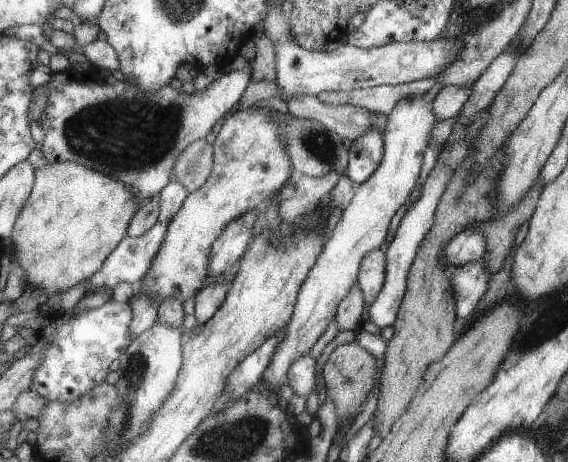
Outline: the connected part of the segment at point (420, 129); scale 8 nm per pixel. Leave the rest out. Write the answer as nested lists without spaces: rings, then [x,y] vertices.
[[[416,95],[412,99],[406,97],[387,115],[388,123],[383,133],[383,160],[376,171],[358,187],[351,203],[336,222],[333,234],[324,244],[319,260],[304,281],[286,333],[276,345],[276,353],[262,375],[268,389],[276,389],[276,393],[280,393],[282,387],[289,385],[288,369],[298,357],[310,352],[326,327],[335,319],[339,304],[359,279],[364,257],[385,242],[386,225],[418,185],[424,149],[428,147],[432,127],[438,121],[432,111],[432,107],[435,107],[433,102],[425,101],[423,95]]]

